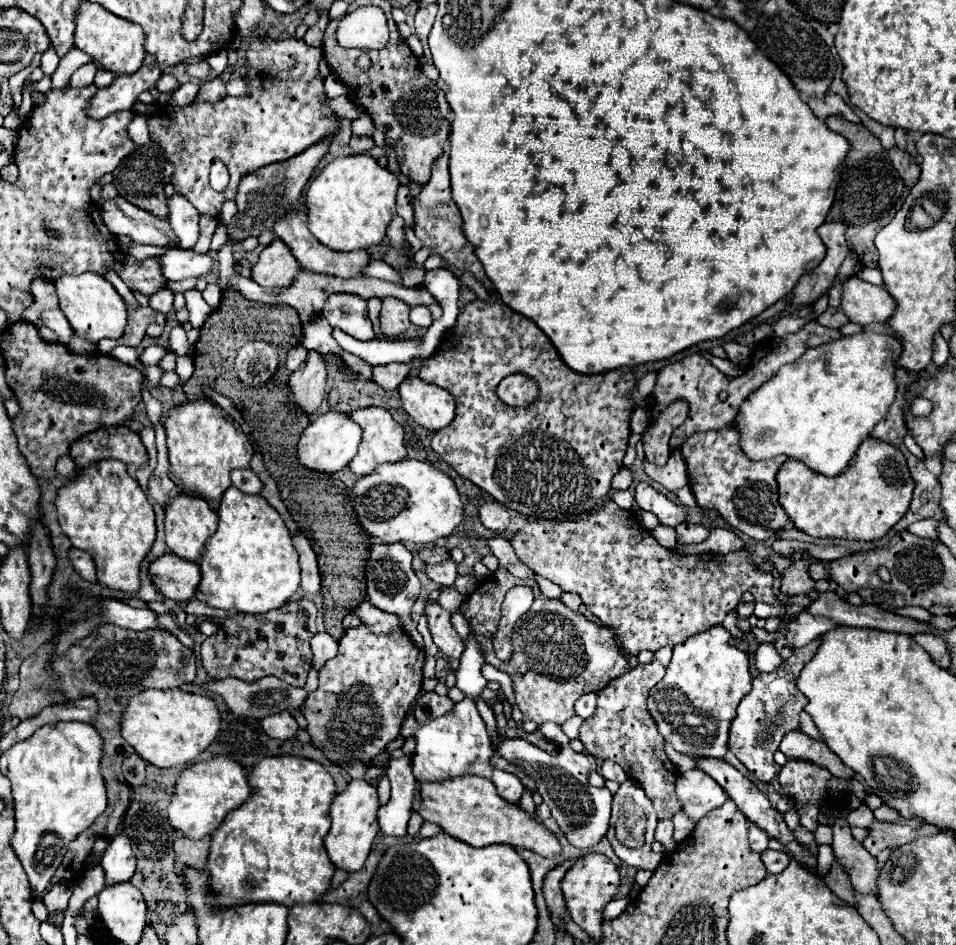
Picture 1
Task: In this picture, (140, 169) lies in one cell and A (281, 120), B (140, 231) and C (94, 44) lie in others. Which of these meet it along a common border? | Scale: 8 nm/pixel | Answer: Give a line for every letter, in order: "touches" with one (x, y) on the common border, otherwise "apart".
A: touches (157, 142)
B: touches (141, 208)
C: apart

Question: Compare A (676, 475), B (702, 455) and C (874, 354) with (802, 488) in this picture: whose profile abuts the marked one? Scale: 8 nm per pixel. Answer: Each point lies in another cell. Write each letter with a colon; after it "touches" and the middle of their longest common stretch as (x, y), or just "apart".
A: apart
B: touches (778, 493)
C: touches (826, 474)

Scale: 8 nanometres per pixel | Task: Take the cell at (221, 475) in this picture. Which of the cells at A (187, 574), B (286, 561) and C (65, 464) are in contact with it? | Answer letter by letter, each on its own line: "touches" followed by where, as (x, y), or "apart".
A: apart
B: touches (221, 498)
C: apart

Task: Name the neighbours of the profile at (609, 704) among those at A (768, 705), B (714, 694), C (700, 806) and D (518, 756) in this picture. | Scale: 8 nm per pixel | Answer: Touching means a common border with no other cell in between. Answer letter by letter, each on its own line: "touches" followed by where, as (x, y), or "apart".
A: apart
B: touches (649, 709)
C: touches (676, 794)
D: touches (591, 754)

